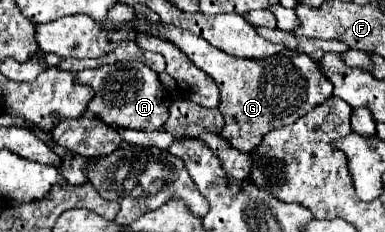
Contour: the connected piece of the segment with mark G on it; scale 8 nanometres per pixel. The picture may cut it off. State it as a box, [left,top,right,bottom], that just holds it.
[132,17,332,153]

